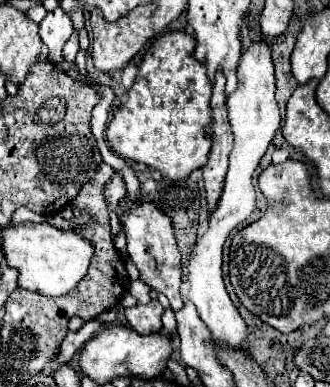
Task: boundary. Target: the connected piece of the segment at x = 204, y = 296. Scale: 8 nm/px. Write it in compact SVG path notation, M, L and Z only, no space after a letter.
M264 41L252 43L242 51L238 65L238 89L228 97L228 117L234 135L234 149L230 153L230 167L224 183L222 197L216 211L208 221L208 229L198 237L192 257L188 259L188 281L190 281L190 301L198 307L200 319L212 331L216 341L228 343L234 349L248 351L246 345L246 323L242 321L238 309L228 297L224 277L222 277L222 249L234 227L244 223L256 209L256 195L252 185L252 173L258 167L262 155L266 153L276 129L280 127L280 113L274 99L274 65L270 47Z

